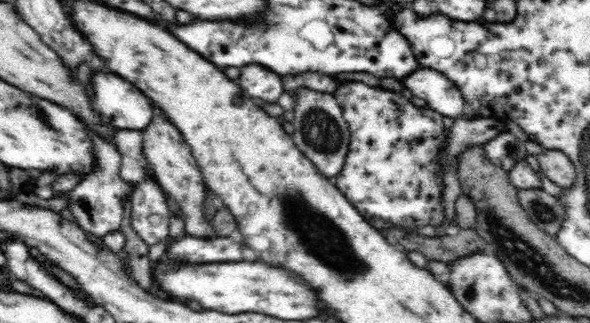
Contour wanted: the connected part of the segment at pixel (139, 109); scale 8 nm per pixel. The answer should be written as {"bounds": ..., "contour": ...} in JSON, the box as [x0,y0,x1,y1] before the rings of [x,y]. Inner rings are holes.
{"bounds":[92,70,158,130],"contour":[[[106,70],[92,73],[92,96],[96,102],[96,110],[101,115],[103,123],[114,125],[118,130],[143,130],[150,120],[153,113],[158,110],[153,100],[140,91],[133,83],[120,78],[117,74]]]}

